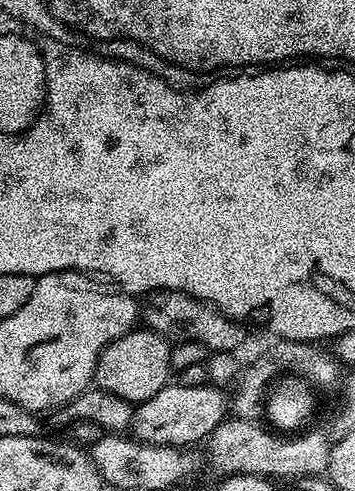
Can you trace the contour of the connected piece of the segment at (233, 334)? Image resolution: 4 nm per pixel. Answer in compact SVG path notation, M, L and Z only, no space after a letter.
M169 289L156 292L148 301L151 302L142 310L142 320L145 322L146 328L152 329L166 341L205 343L205 347L211 353L234 353L242 350L244 326L240 322L234 321L232 317L226 317L220 309L206 305L201 299Z

